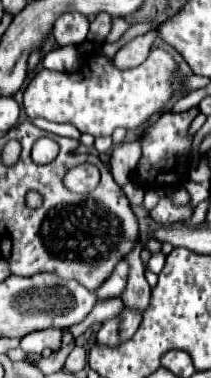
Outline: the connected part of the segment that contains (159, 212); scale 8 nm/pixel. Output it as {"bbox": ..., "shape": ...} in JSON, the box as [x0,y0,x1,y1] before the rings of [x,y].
{"bbox":[150,197,192,225],"shape":[[[162,197],[160,203],[150,211],[150,217],[160,225],[174,225],[174,223],[188,219],[190,215],[192,215],[192,211],[188,209],[188,205],[186,207],[174,207],[168,197]]]}

